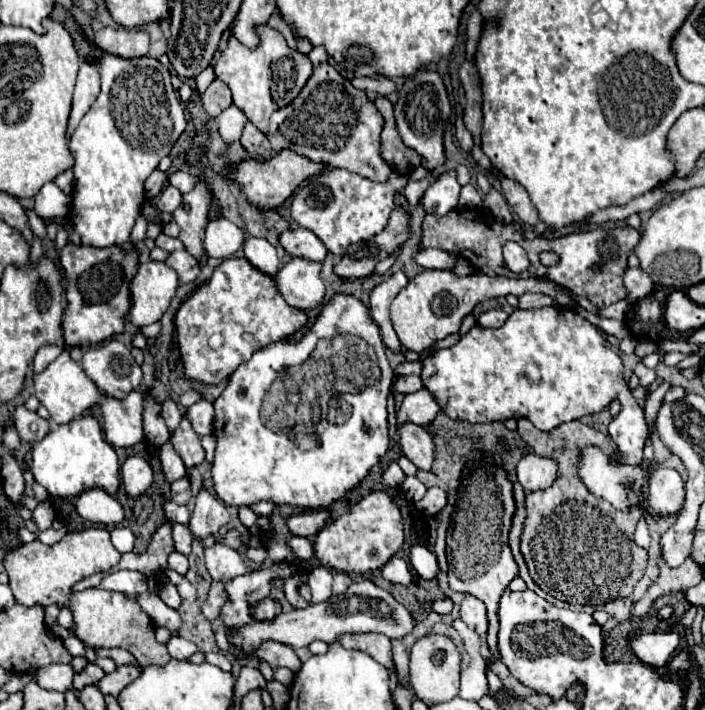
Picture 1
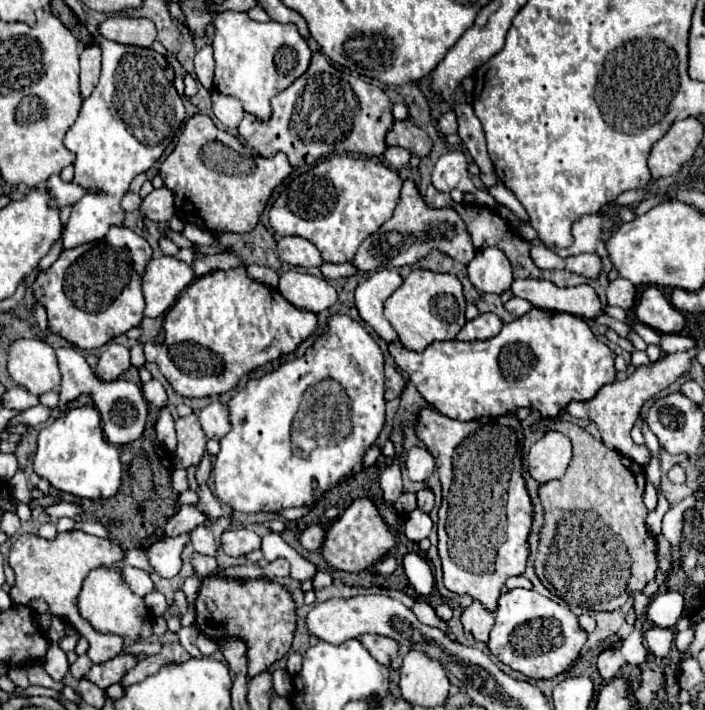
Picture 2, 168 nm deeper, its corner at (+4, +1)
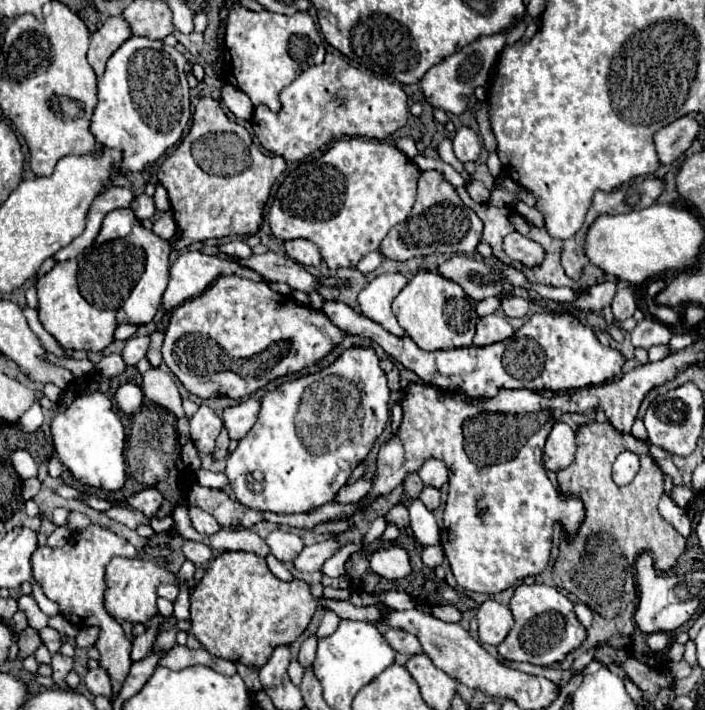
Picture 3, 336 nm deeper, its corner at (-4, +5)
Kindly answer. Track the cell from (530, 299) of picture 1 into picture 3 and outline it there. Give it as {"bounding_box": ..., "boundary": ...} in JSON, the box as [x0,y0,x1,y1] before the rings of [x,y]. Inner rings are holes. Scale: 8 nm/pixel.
{"bounding_box":[501,297,529,317],"boundary":[[[509,297],[501,301],[501,309],[507,317],[525,317],[529,311],[529,301],[523,297]]]}

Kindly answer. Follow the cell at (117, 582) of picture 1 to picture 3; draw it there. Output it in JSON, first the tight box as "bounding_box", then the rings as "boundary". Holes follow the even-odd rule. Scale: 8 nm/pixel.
{"bounding_box":[157,583,179,601],"boundary":[[[161,583],[161,585],[157,587],[157,595],[159,595],[159,597],[165,597],[165,599],[169,599],[169,601],[175,601],[177,593],[179,593],[179,587],[173,585],[173,583]]]}

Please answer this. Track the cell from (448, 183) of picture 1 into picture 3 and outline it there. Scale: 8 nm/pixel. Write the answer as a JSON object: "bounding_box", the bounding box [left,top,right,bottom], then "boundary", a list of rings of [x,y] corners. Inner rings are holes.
{"bounding_box":[453,127,481,163],"boundary":[[[469,127],[457,129],[457,133],[453,137],[453,151],[455,151],[455,157],[461,163],[475,161],[479,157],[479,151],[481,151],[479,135],[473,129],[469,129]]]}

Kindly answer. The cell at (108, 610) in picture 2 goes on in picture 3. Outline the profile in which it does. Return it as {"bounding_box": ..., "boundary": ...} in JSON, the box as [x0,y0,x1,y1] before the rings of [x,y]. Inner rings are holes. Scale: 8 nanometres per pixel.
{"bounding_box":[105,557,177,623],"boundary":[[[113,557],[105,569],[105,611],[119,623],[147,623],[157,615],[157,585],[169,581],[177,583],[175,575],[159,567],[157,563],[149,559],[125,559],[125,557]]]}

